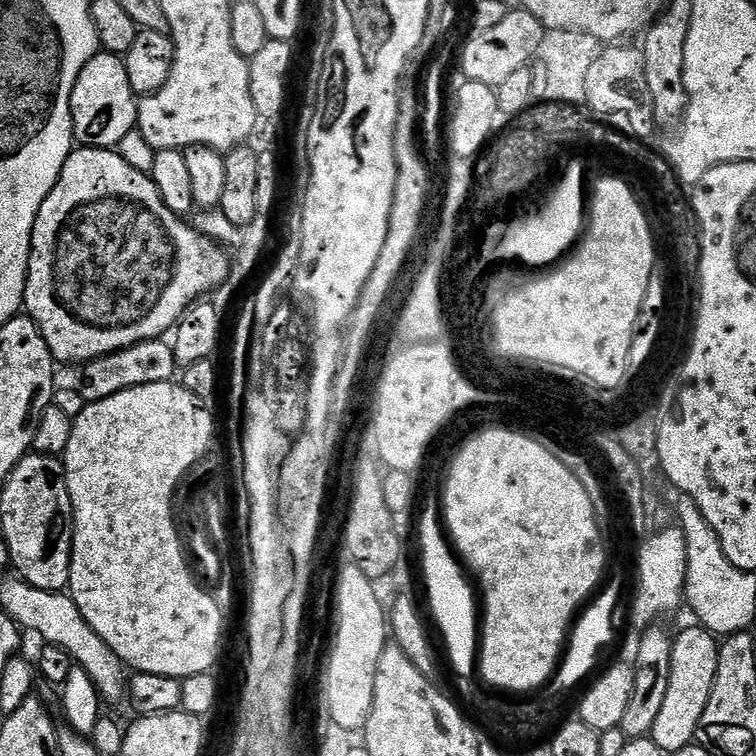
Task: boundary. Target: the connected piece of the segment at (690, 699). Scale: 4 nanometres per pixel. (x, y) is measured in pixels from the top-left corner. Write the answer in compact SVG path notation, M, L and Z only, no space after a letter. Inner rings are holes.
M691 627L685 632L675 633L672 642L670 686L666 686L662 710L658 713L658 719L655 720L650 733L650 738L665 754L675 754L696 740L700 719L706 710L706 702L710 702L710 690L714 686L718 670L720 644L717 637L707 632L705 628Z

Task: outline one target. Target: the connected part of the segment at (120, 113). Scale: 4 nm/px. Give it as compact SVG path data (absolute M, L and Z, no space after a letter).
M113 52L96 53L74 82L70 98L72 107L72 134L83 147L115 149L136 128L138 97L126 78L123 59Z

